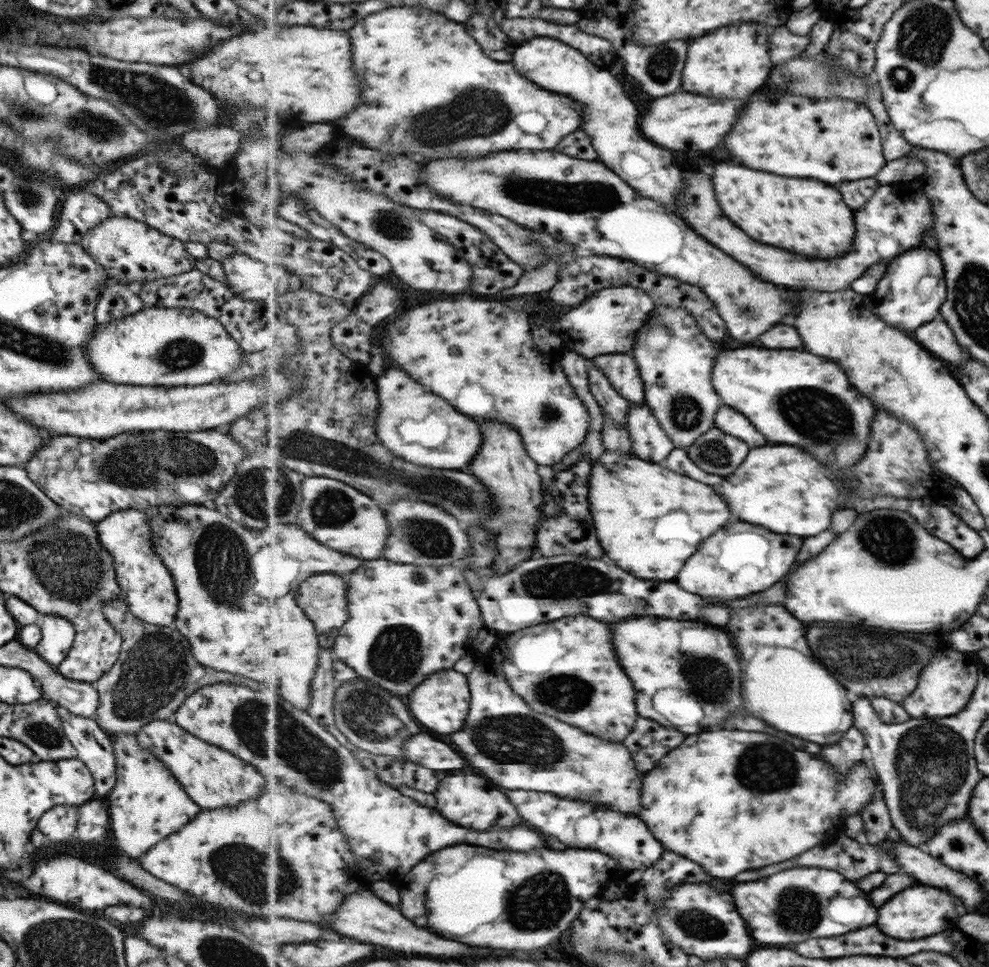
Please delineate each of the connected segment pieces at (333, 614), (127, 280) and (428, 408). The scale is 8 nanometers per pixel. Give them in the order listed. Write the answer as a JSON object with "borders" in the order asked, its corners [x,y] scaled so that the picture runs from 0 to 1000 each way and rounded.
{"borders":[[[[317,594],[308,602],[300,613],[301,626],[309,631],[309,636],[319,644],[324,668],[336,670],[340,661],[344,659],[344,651],[354,640],[354,622],[352,618],[352,608],[350,599],[343,598],[341,594]]],[[[107,222],[102,230],[87,238],[78,251],[107,279],[108,285],[129,296],[192,280],[199,269],[189,263],[182,248],[167,244],[129,223]]],[[[392,380],[381,397],[385,420],[380,448],[397,469],[422,482],[472,486],[470,482],[488,459],[486,443],[478,432],[460,424],[460,420],[416,391],[407,382]]]]}

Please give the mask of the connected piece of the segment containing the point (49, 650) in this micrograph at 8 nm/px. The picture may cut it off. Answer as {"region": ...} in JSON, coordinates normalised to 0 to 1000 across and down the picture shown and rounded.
{"region":[[[44,635],[40,647],[40,661],[33,671],[51,688],[59,688],[72,670],[75,647],[60,636]]]}

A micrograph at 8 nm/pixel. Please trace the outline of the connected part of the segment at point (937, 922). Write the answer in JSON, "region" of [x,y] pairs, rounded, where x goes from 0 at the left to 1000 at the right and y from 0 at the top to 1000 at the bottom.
{"region":[[[923,916],[913,922],[909,922],[905,929],[901,929],[891,941],[889,941],[889,960],[895,966],[901,966],[903,970],[911,972],[925,972],[925,970],[937,970],[941,966],[953,964],[956,960],[964,958],[968,953],[966,939],[962,935],[962,929],[947,918],[941,916]]]}

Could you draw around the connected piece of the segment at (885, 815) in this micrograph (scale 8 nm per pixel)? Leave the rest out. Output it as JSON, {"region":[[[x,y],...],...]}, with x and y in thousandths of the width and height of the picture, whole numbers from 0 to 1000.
{"region":[[[892,815],[885,818],[880,831],[872,838],[872,847],[877,860],[874,869],[881,874],[889,874],[897,870],[905,859]]]}

